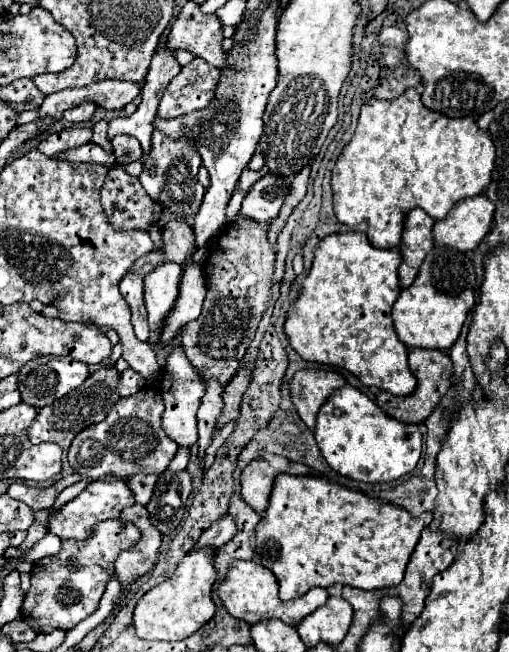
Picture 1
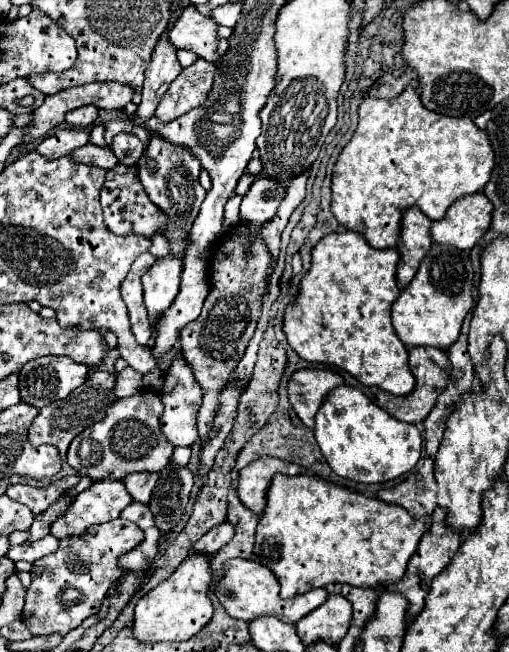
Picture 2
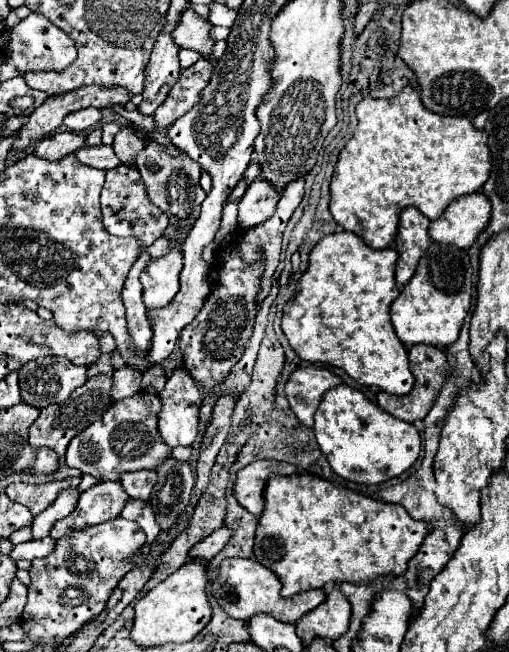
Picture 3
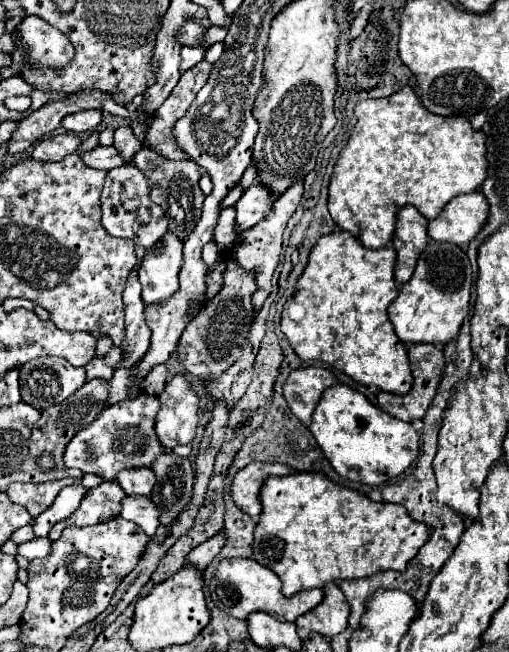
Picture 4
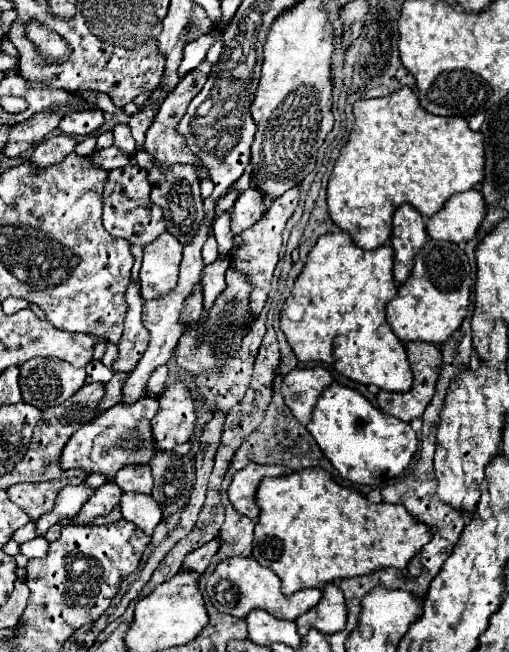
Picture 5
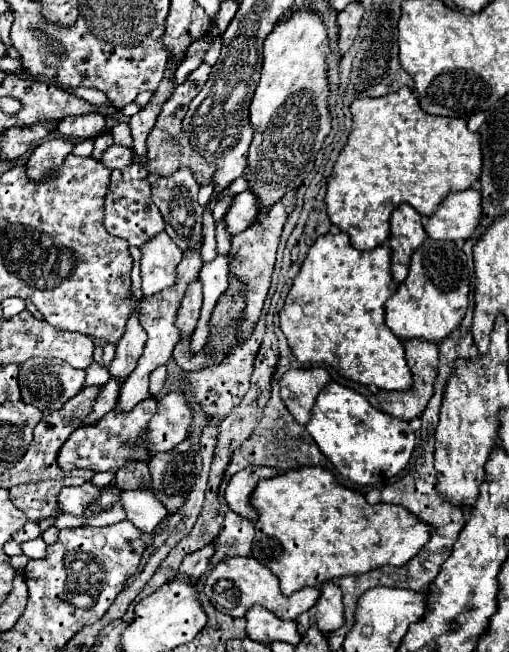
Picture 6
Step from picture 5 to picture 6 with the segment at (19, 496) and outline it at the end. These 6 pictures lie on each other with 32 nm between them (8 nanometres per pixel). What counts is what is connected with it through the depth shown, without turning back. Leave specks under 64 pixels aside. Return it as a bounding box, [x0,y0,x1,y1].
[8,478,84,522]

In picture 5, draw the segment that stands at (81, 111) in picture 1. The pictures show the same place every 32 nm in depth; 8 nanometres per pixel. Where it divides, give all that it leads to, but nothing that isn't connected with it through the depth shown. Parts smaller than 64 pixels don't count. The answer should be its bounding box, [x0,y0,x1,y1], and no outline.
[60,110,104,136]

